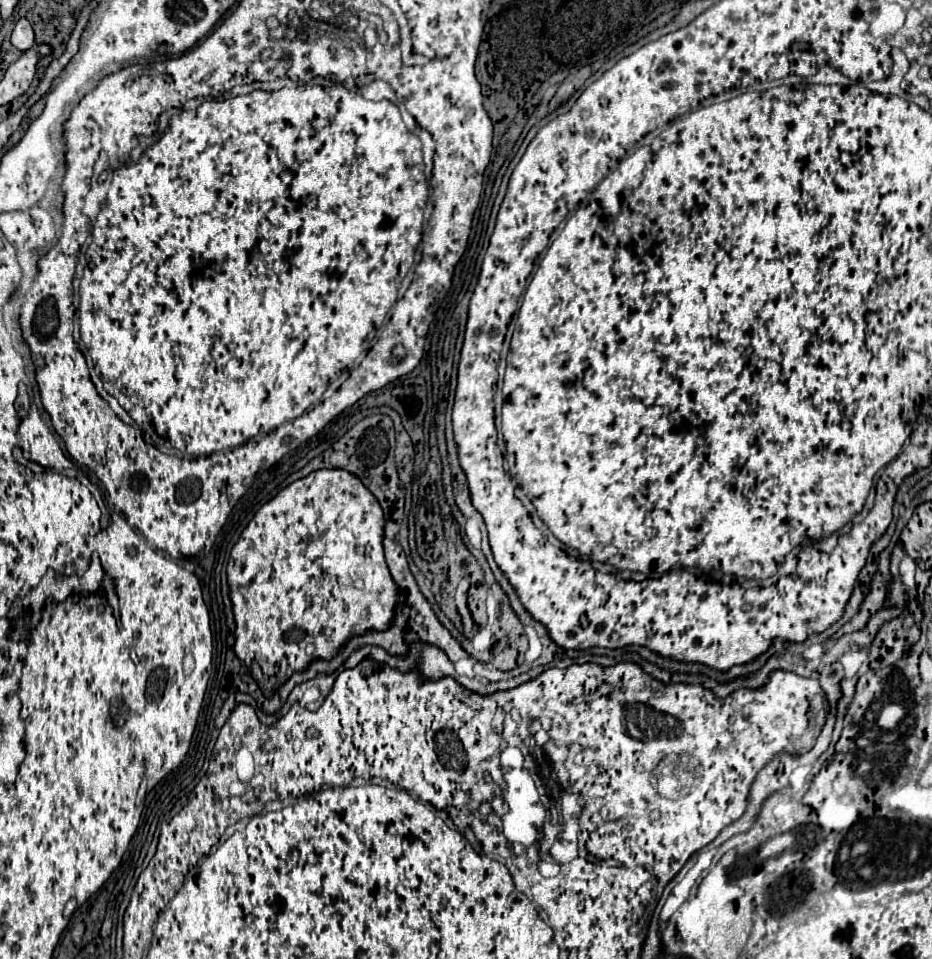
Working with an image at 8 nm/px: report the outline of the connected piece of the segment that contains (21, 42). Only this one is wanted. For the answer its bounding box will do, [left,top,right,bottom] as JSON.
[12,18,36,52]

